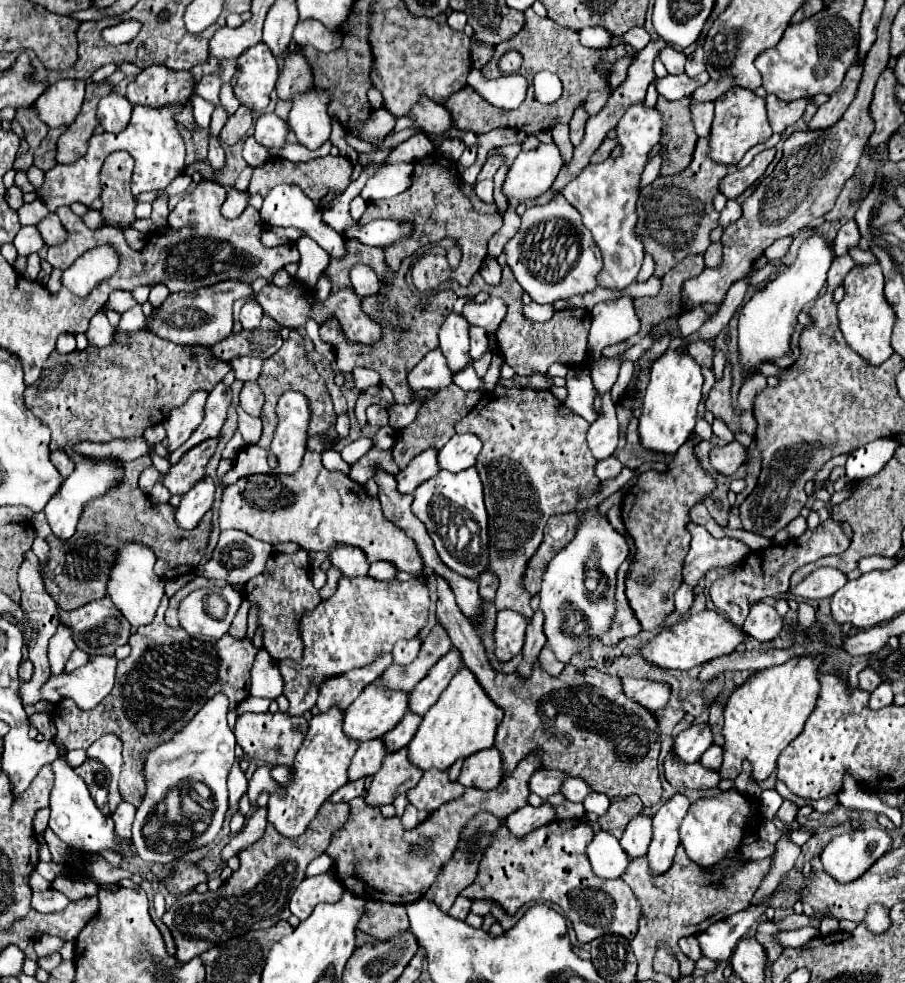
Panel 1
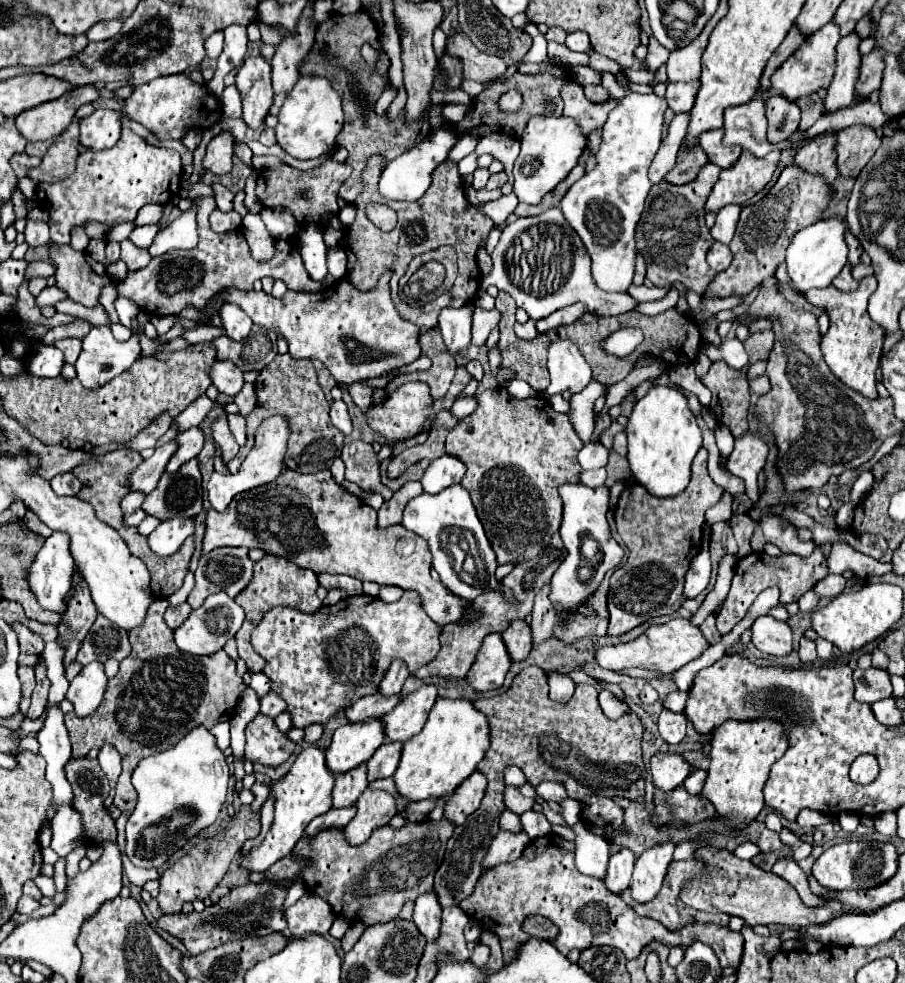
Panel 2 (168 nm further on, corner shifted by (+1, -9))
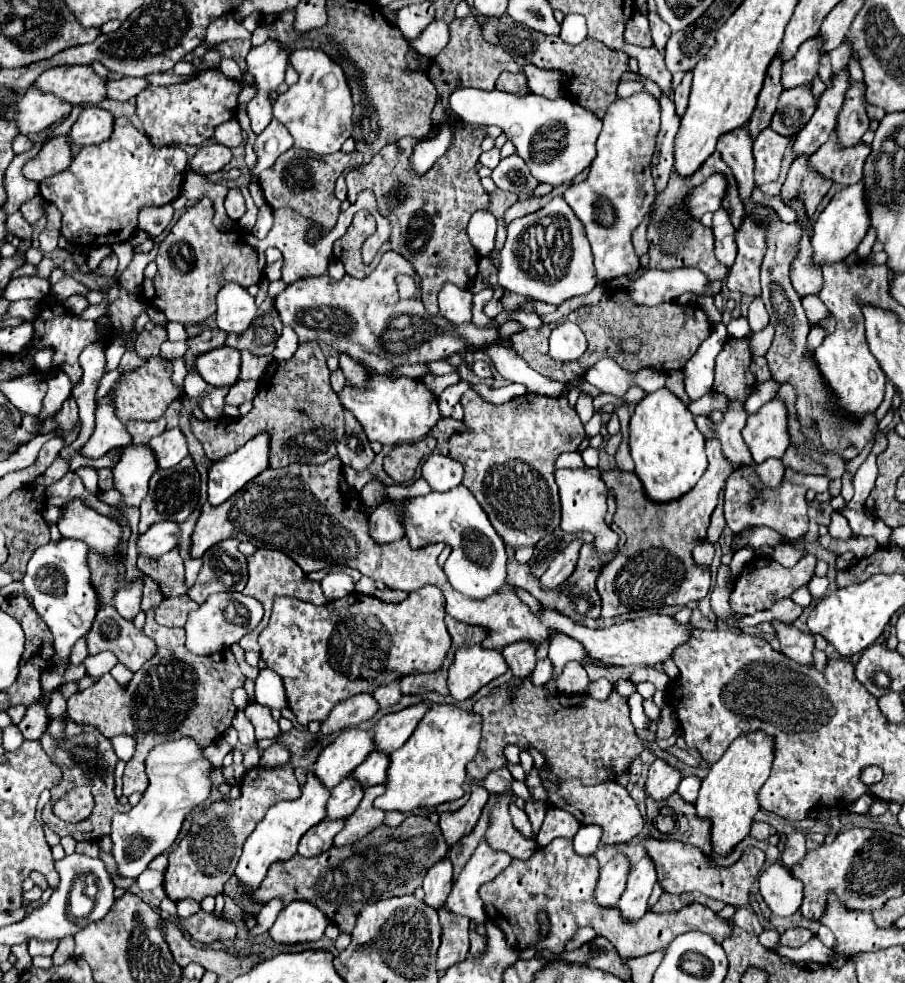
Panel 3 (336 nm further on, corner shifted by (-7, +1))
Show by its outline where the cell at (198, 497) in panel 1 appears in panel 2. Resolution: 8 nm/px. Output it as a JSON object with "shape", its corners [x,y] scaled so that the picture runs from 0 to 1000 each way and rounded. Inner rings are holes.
{"shape":[[[190,526],[186,530],[179,530],[164,546],[166,558],[179,567],[194,563],[203,548],[214,542],[214,532],[217,526]]]}

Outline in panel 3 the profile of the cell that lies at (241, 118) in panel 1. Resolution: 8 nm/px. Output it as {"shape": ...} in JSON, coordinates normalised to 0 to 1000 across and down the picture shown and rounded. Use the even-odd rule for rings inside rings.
{"shape":[[[232,145],[219,152],[219,156],[210,162],[208,172],[221,178],[232,178],[232,176],[245,174],[254,162],[256,162],[256,156],[252,150],[243,145]]]}

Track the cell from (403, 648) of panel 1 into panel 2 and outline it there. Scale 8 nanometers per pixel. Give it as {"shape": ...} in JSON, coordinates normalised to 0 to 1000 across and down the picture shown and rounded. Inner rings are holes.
{"shape":[[[444,670],[433,672],[431,681],[427,683],[427,687],[424,687],[422,695],[420,695],[420,703],[424,707],[438,707],[438,705],[442,705],[451,687],[453,687],[453,683],[451,683],[451,679],[446,677]]]}

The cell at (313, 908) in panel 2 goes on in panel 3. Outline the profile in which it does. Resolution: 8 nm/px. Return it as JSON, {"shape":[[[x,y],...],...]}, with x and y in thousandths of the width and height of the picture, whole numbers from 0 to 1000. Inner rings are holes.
{"shape":[[[320,919],[314,923],[298,943],[298,953],[309,961],[327,961],[327,959],[347,959],[358,951],[362,935],[349,927],[343,919]]]}

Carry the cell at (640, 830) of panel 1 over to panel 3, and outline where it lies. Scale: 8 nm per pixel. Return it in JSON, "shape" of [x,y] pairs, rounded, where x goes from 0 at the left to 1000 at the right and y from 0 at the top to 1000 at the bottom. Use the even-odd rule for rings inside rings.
{"shape":[[[681,870],[674,878],[670,878],[663,884],[663,894],[656,906],[656,919],[663,923],[678,923],[690,906],[694,886],[696,882],[690,870]]]}

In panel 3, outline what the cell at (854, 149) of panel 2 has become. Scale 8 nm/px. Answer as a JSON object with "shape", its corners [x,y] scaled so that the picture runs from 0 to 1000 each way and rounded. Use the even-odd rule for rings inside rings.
{"shape":[[[919,139],[906,154],[893,160],[893,170],[906,176],[913,182],[919,182],[926,188],[941,188],[952,182],[952,170],[957,160],[961,158],[961,150],[950,145],[946,150],[928,152],[924,141]]]}

